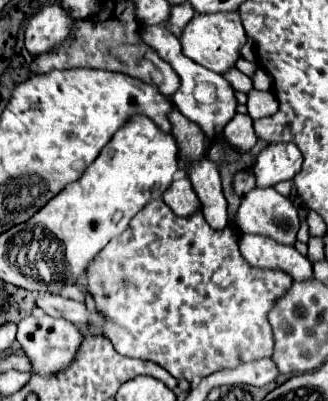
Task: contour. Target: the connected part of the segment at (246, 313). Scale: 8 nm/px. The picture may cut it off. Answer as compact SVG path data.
M159 198L149 202L141 212L137 212L137 216L133 216L133 220L129 222L129 228L117 236L115 240L111 240L101 254L97 254L97 258L91 262L91 266L87 268L87 288L95 298L95 308L99 312L103 312L107 316L107 324L105 324L105 334L111 340L111 344L115 346L115 350L119 354L131 356L131 358L141 358L141 360L151 360L157 362L159 366L163 366L171 376L175 376L177 380L185 378L185 380L193 380L195 376L209 376L219 368L233 368L241 362L249 362L249 360L257 360L257 358L265 358L273 354L273 328L269 324L269 312L271 308L277 304L279 298L283 298L291 284L293 278L281 270L259 270L259 268L251 268L249 264L245 264L245 260L239 254L237 248L237 236L239 232L231 226L223 228L223 230L213 230L201 212L197 212L197 216L189 216L189 218L179 218L173 214L173 210Z

